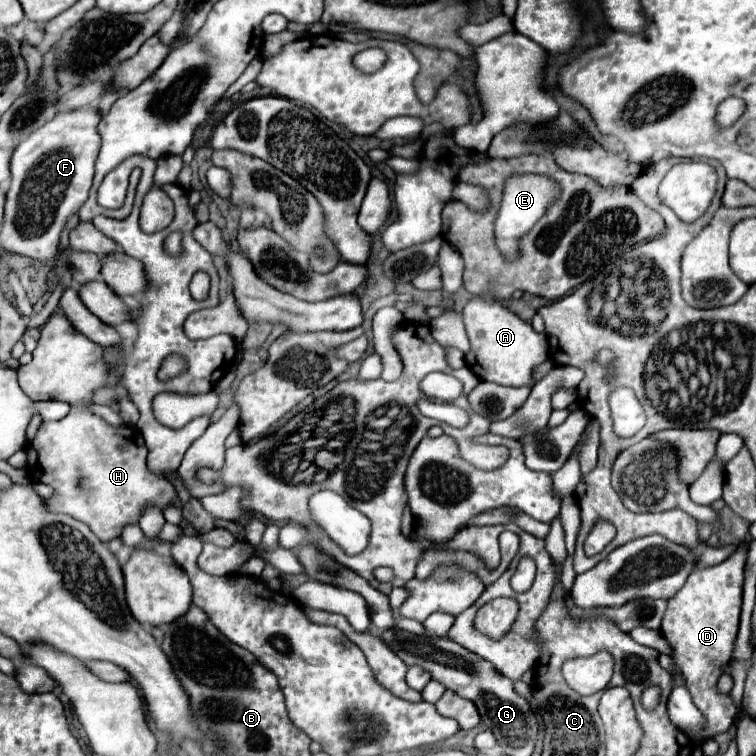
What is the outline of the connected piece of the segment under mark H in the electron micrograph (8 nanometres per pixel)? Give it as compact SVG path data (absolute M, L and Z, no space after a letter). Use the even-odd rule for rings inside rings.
M54 312L50 320L44 324L40 334L40 344L34 350L34 358L30 364L18 368L18 382L20 388L34 400L64 400L71 406L71 411L62 420L42 422L36 438L28 442L28 472L32 480L48 484L56 490L56 494L46 500L48 508L52 512L70 514L72 518L88 524L100 540L110 542L112 538L120 536L120 530L126 524L134 524L140 520L142 508L146 504L156 504L158 508L166 508L170 502L176 506L182 506L174 486L148 470L146 466L146 444L136 428L114 428L108 422L104 422L100 416L90 411L90 404L94 396L94 390L103 386L110 375L110 368L104 362L102 348L96 348L92 340L88 340L84 334L80 334L72 322L62 314Z

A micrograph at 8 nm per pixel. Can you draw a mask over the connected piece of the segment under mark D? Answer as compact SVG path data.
M740 542L738 550L720 564L712 568L696 568L676 596L668 600L668 610L662 620L660 632L670 644L674 662L684 674L686 688L706 720L704 728L698 734L692 734L694 742L702 742L726 732L736 718L736 706L732 698L718 694L716 682L722 674L720 666L732 658L730 652L738 632L747 552L746 542Z

